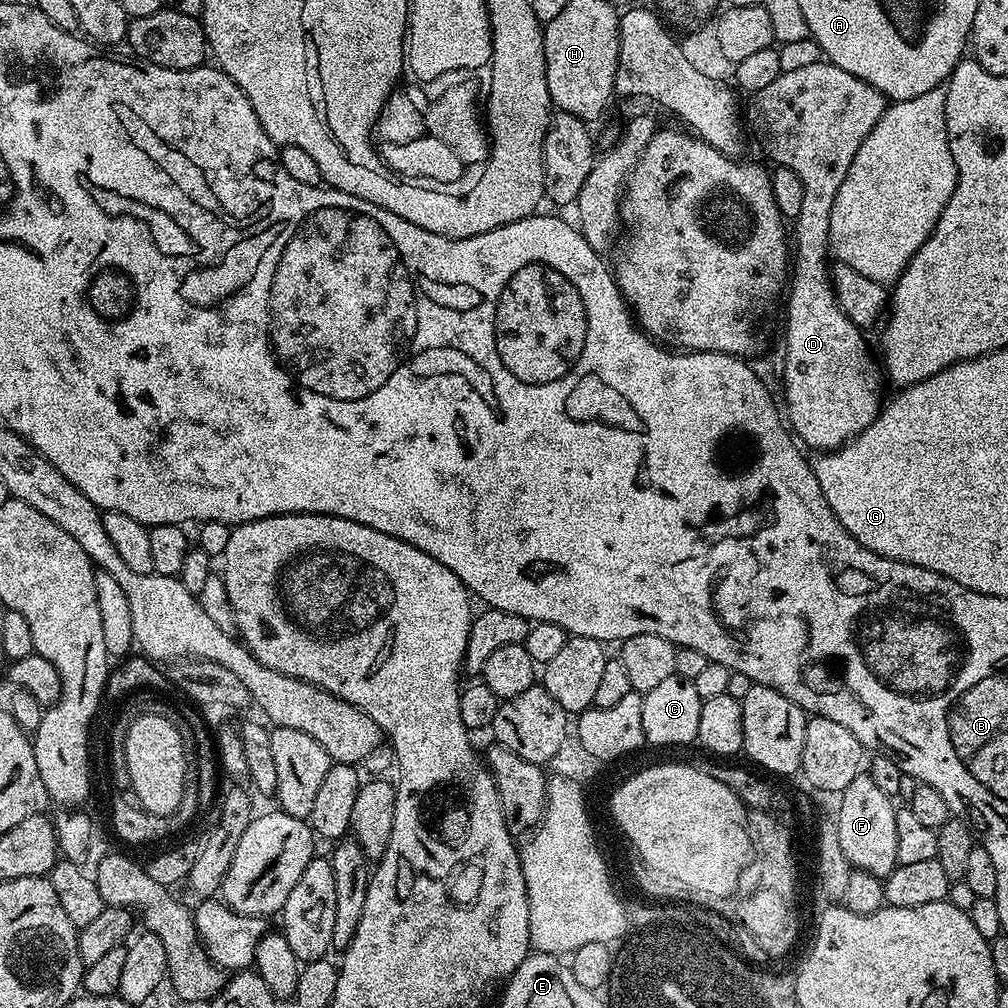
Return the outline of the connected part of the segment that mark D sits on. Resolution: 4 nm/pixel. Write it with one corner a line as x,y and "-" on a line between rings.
821,58
821,60
814,62
810,66
798,66
789,72
781,72
778,78
774,78
774,82
770,82
770,86
765,86
763,90
751,93
749,100
752,101
749,102
748,108
746,104
746,120
750,125
751,135
752,132
756,135
757,142
764,147
764,152
773,160
771,162
773,165
794,170
794,174
798,174
798,178
802,181
802,206
799,210
798,218
794,221
794,228
796,228
794,259
790,264
790,283
786,288
786,300
788,296
788,317
784,320
784,404
788,407
786,420
794,433
795,439
801,445
807,446
809,444
810,447
816,448
817,453
830,452
842,447
842,445
855,438
859,432
870,427
877,416
880,415
882,407
882,399
880,400
881,365
878,363
877,357
876,360
872,357
872,352
868,349
867,342
864,341
865,333
854,322
850,322
850,318
842,310
842,306
838,306
838,298
832,289
830,275
830,210
834,210
834,198
846,178
846,170
850,170
850,162
854,162
854,154
858,154
858,146
862,146
862,142
866,142
866,134
870,134
870,130
874,130
878,118
882,118
886,107
886,98
881,92
874,90
874,86
862,82
862,78
854,78
854,74
846,74
846,70
829,64
827,60

